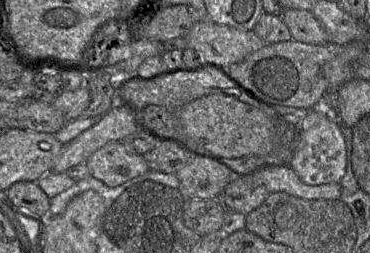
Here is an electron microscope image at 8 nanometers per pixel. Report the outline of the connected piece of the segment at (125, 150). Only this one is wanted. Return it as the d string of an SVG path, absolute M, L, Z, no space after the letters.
M112 141L94 152L86 161L90 174L108 187L117 187L150 170L144 157L121 141Z

